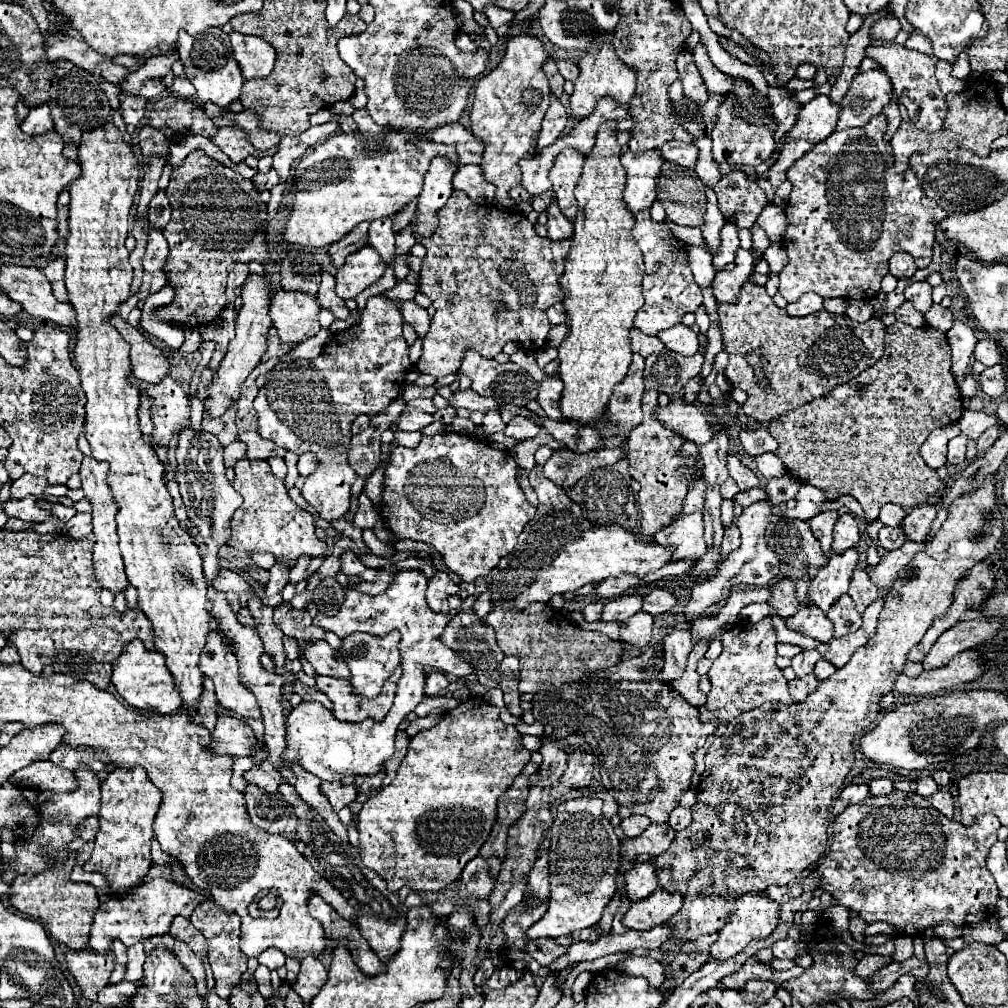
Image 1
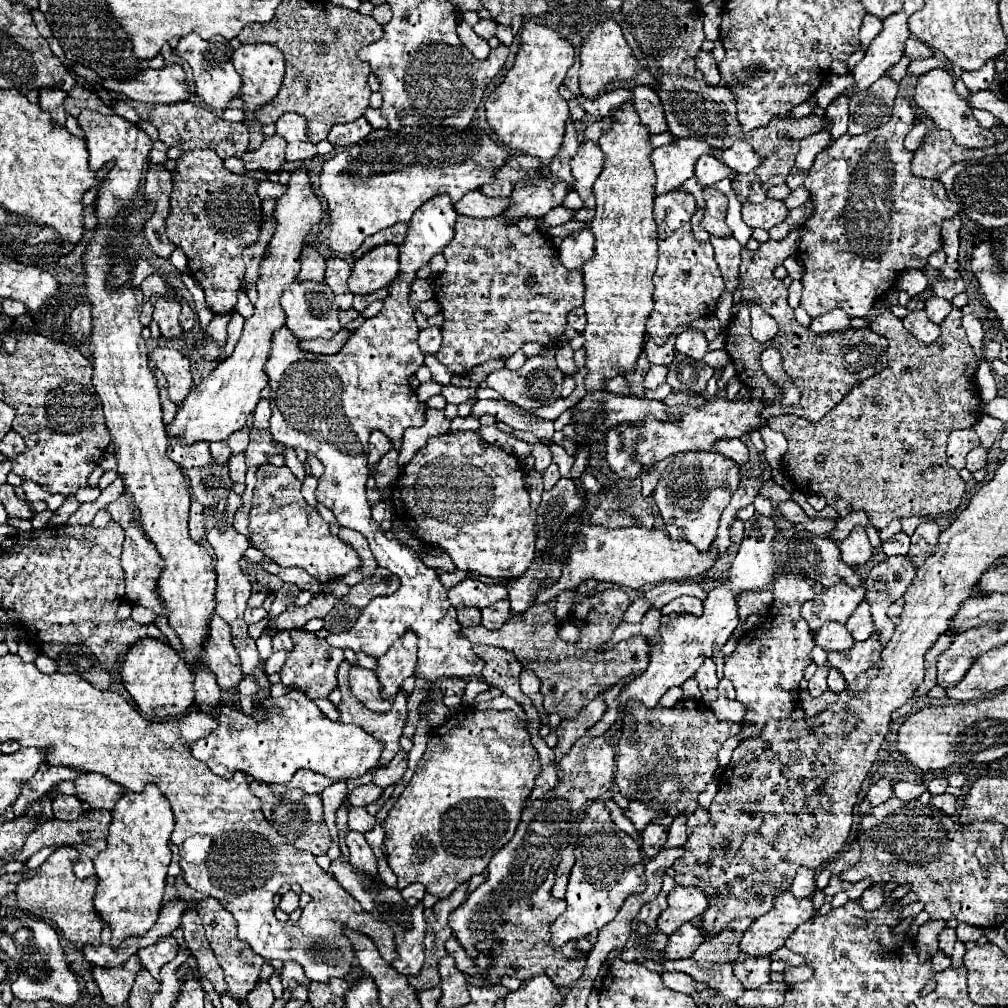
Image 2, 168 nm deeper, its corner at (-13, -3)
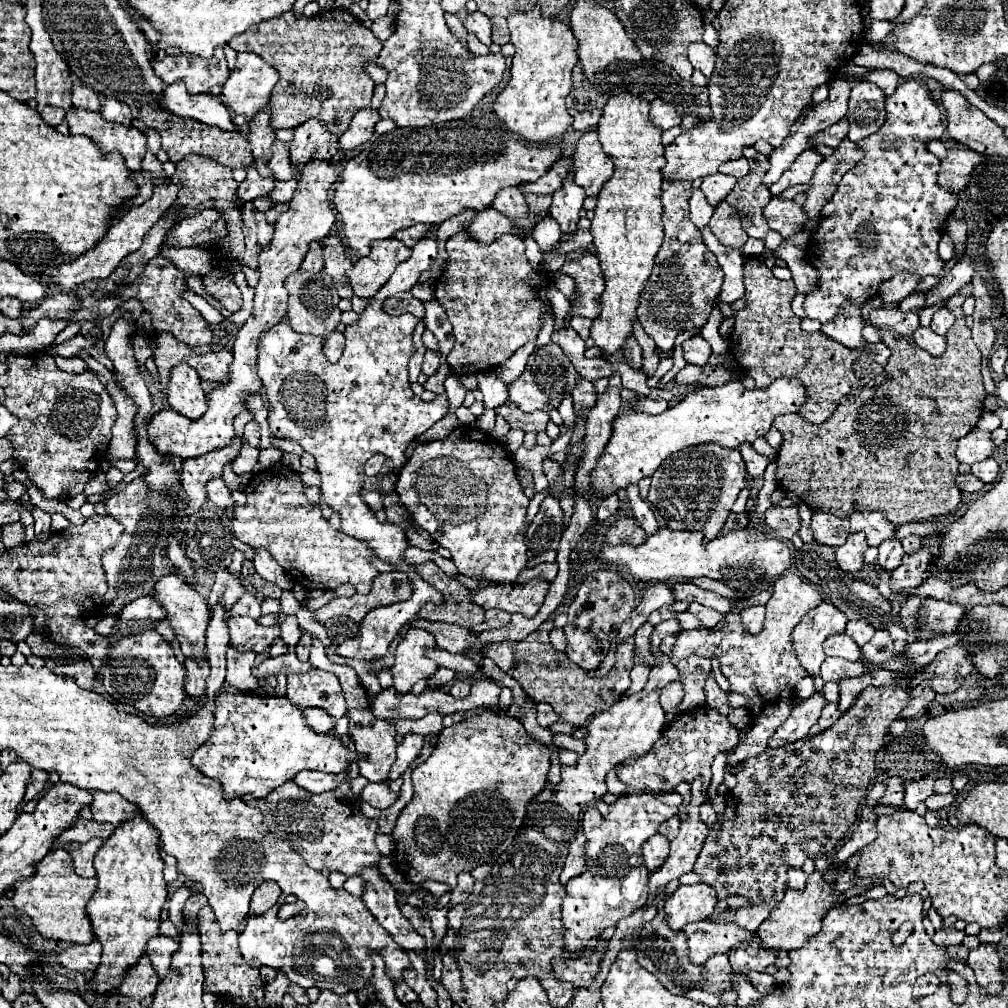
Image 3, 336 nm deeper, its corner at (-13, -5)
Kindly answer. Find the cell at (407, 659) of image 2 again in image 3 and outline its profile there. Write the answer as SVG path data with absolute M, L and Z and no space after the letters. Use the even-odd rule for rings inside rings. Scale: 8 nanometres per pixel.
M410 627L404 639L400 639L394 655L396 659L390 669L398 695L408 693L418 679L428 679L438 669L430 659L424 657L424 651L434 645L436 641L432 633L416 627Z

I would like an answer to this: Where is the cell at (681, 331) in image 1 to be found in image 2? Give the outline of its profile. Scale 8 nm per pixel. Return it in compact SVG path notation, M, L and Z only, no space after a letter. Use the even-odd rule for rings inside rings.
M686 329L684 333L680 333L676 337L676 351L682 355L688 355L692 359L702 359L708 351L708 341L706 341L704 333Z

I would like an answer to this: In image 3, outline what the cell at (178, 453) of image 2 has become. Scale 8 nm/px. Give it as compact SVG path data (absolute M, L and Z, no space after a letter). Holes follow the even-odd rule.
M212 477L206 485L206 493L208 493L208 499L212 503L216 503L220 509L226 511L226 517L234 517L234 513L230 511L230 505L232 505L232 495L228 491L228 487L224 485L224 479L222 477Z

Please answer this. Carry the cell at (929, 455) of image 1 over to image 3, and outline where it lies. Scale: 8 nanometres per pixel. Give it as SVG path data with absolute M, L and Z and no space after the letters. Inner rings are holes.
M972 429L968 435L964 435L964 437L958 441L956 459L958 459L958 463L972 465L972 463L976 463L976 461L988 459L994 449L996 449L996 445L992 443L988 431Z

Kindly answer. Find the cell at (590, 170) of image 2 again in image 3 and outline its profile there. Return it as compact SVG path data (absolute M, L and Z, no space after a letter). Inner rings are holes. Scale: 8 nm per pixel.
M586 131L574 151L574 181L584 187L586 197L598 197L604 181L612 177L612 159L604 153L596 131Z

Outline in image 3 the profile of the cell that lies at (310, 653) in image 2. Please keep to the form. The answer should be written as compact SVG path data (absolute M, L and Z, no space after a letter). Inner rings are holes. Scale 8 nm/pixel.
M310 669L308 673L290 673L286 697L298 707L322 707L334 719L346 713L344 695L334 673L322 669Z

